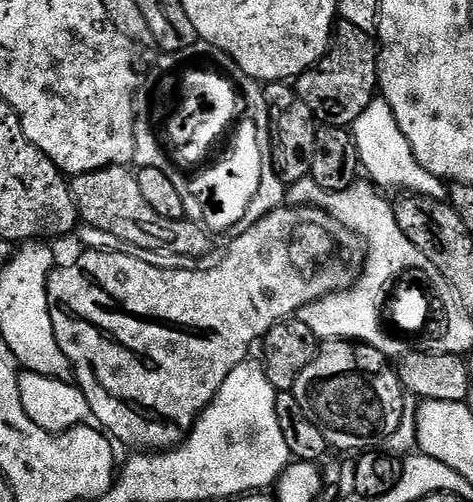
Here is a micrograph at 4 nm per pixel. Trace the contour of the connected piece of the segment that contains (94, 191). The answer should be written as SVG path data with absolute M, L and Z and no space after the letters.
M106 167L74 176L69 186L80 220L88 227L101 229L101 233L109 233L121 241L129 241L129 245L137 245L137 249L157 249L166 255L180 255L182 259L196 261L209 254L212 236L198 222L190 223L190 218L170 219L153 213L135 176L136 172L127 167Z

